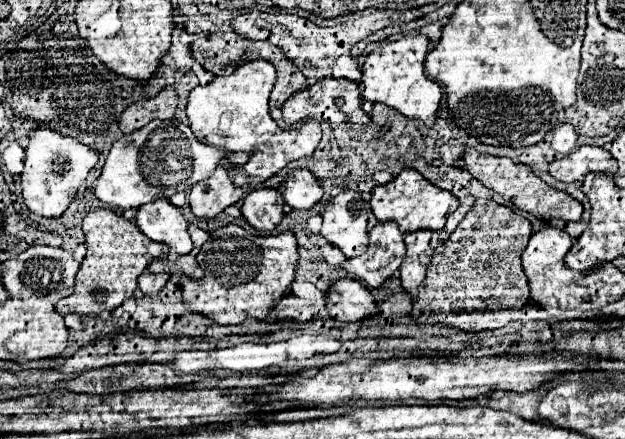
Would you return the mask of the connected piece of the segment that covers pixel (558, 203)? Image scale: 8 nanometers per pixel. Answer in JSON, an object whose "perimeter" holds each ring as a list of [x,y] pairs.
{"perimeter":[[[467,148],[463,152],[463,160],[465,160],[465,170],[473,178],[477,178],[483,186],[491,188],[493,192],[497,192],[499,196],[503,196],[505,200],[509,200],[511,204],[515,204],[523,212],[529,212],[541,220],[543,218],[557,218],[563,222],[577,222],[583,214],[583,206],[579,200],[575,200],[573,196],[569,196],[565,192],[559,192],[559,190],[547,186],[525,164],[515,164],[511,158],[485,156],[481,152],[475,152],[475,148]]]}

